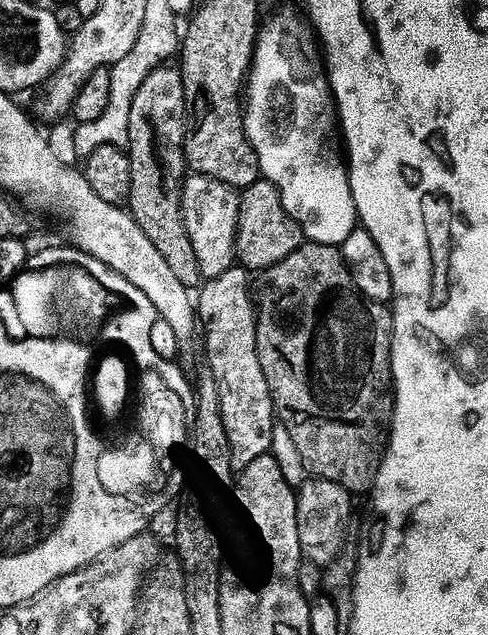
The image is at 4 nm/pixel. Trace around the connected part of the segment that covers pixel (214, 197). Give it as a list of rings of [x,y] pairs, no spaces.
[[[201,176],[199,183],[185,182],[182,187],[182,216],[186,222],[192,247],[196,252],[196,265],[200,265],[202,279],[217,281],[220,273],[231,270],[236,263],[238,210],[241,207],[239,188],[221,183],[216,177]]]

